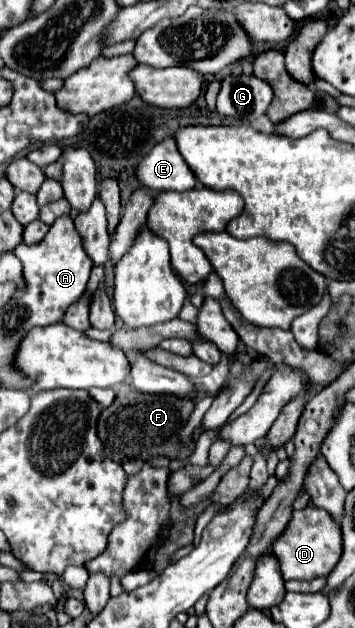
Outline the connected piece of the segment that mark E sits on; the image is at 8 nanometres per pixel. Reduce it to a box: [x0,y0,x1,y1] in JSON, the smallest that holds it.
[136,138,196,192]

